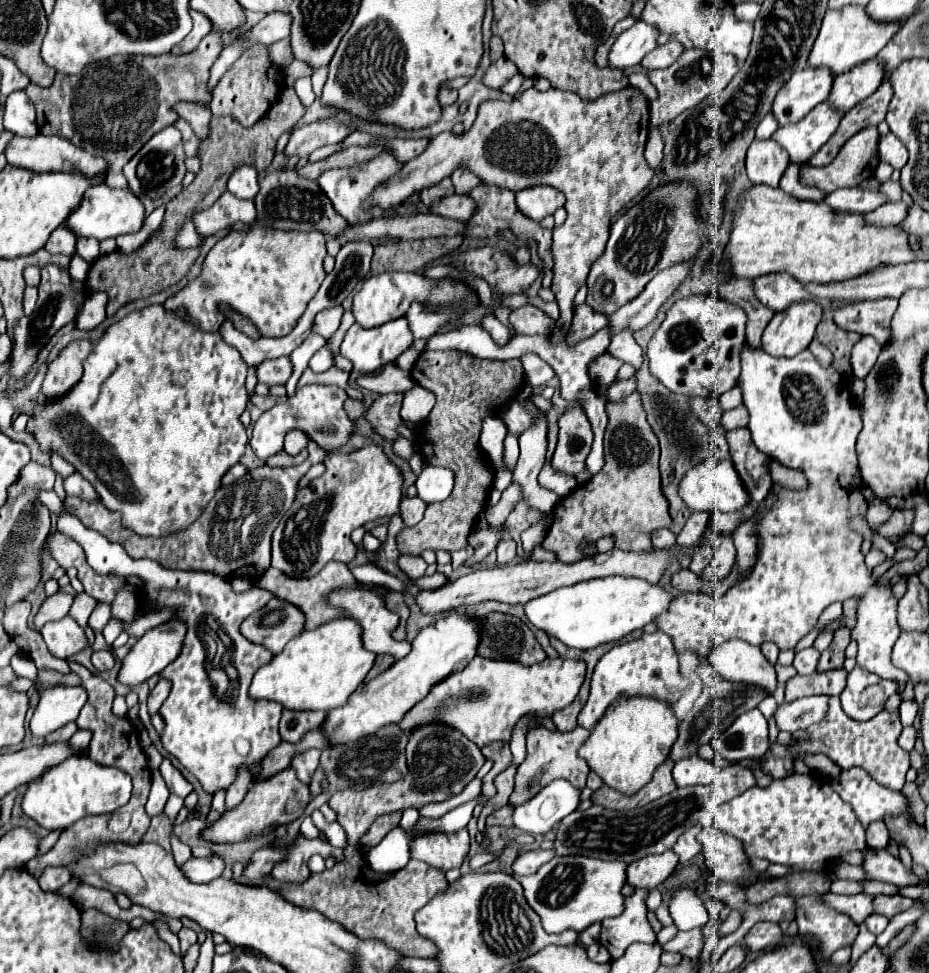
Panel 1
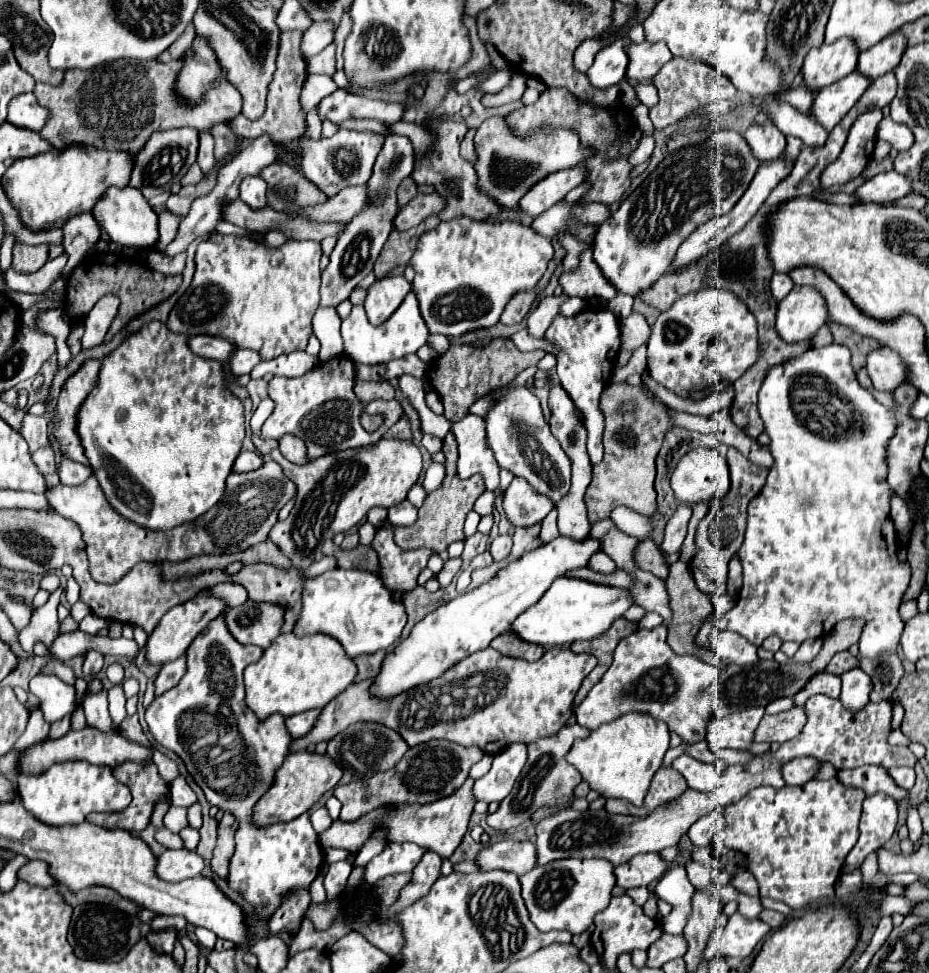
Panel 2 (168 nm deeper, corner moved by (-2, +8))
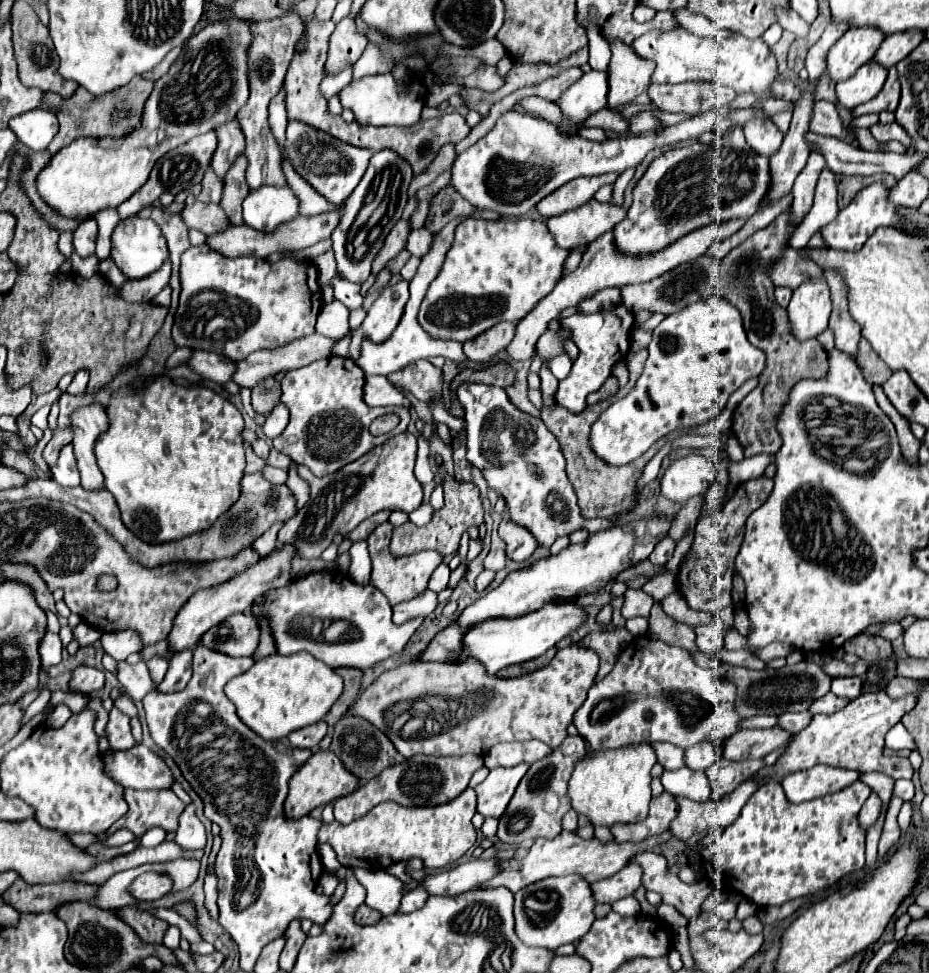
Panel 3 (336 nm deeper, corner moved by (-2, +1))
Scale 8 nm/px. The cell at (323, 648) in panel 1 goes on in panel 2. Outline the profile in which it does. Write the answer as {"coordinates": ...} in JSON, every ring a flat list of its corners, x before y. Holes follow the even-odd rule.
{"coordinates":[[281,634,273,644,263,652,259,662,249,664,243,670,245,682,245,702,255,712,259,720,269,718,271,714,281,714,289,718,313,708,325,708,329,700,337,698,355,678,357,666,353,660,343,654,343,648,337,640,327,636,307,636,297,638,295,634]]}

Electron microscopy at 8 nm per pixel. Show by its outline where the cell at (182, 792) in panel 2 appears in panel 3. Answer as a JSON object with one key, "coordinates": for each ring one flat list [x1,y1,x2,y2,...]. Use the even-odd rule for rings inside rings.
{"coordinates":[[189,803,183,809,183,815,179,817,179,829,177,829,177,835,175,835,175,843,179,843,183,849,205,847,205,827,197,819,193,803]]}

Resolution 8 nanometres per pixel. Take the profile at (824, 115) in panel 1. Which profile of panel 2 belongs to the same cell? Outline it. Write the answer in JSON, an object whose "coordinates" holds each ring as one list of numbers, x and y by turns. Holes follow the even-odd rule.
{"coordinates":[[855,70,849,76,821,88,813,102,811,116,817,118,831,132,861,98,861,94,869,88,869,84,871,80]]}

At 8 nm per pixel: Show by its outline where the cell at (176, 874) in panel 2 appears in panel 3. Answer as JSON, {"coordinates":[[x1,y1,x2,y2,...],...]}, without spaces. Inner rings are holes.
{"coordinates":[[149,871,139,875,129,891,141,901,157,901,171,891,171,879,167,879,167,875,159,875,157,871]]}

